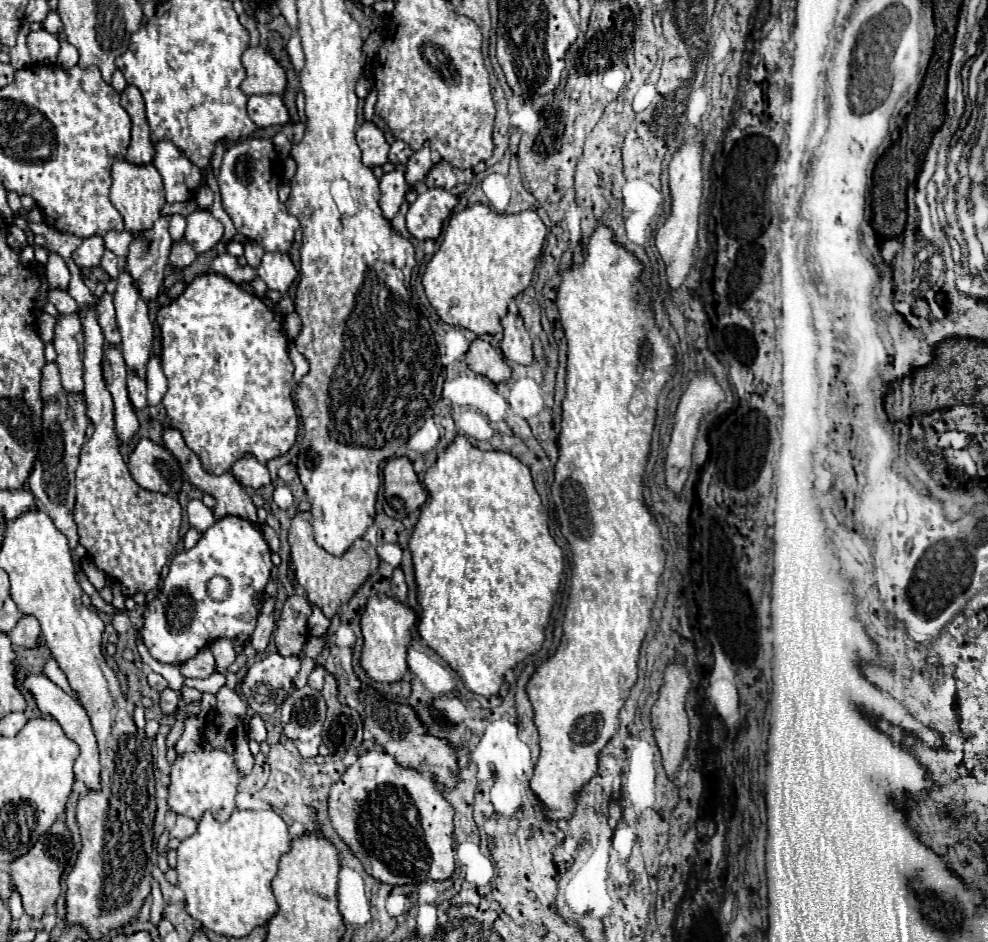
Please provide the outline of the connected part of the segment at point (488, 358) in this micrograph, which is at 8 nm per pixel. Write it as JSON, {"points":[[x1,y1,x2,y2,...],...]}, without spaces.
{"points":[[476,338,470,344,470,350,466,352,466,362,476,374,486,376,494,384,508,380,512,374,504,356,496,348,492,348,490,342,486,342,482,338]]}

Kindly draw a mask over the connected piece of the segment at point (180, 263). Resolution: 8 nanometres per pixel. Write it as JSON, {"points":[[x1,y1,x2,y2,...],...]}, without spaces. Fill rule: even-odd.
{"points":[[182,240,180,244,174,244,174,246,172,246,170,262,172,262,176,268,186,268,186,266,190,266,194,260,196,260,196,252,192,252,192,246,190,246,186,240]]}

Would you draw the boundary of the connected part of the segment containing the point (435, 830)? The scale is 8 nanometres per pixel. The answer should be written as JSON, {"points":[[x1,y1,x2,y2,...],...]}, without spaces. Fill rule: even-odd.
{"points":[[370,750,342,774,330,788,328,816,364,870,384,884,404,886,454,874,452,806,436,794,430,776,400,766,386,752]]}

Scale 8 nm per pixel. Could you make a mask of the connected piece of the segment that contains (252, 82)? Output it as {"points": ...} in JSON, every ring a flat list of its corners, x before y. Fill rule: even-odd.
{"points":[[248,48,242,62,246,68,246,80,240,86,244,94,282,94,286,90,286,70,268,50]]}

